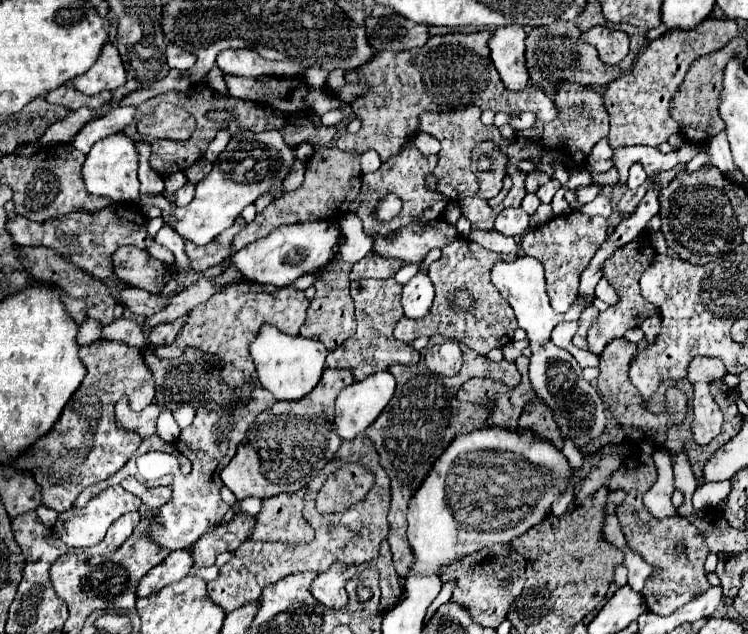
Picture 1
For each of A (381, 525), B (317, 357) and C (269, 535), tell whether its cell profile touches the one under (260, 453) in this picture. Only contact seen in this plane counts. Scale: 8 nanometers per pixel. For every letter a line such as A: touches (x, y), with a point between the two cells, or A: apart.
A: touches (311, 480)
B: touches (308, 393)
C: touches (284, 492)

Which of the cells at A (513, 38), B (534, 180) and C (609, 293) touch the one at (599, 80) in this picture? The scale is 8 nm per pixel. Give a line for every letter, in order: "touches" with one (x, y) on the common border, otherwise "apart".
A: touches (524, 60)
B: apart
C: apart

